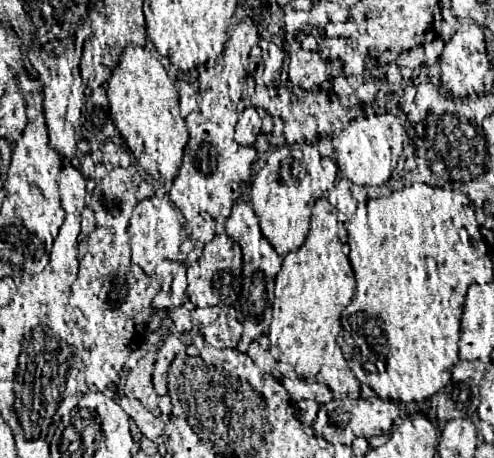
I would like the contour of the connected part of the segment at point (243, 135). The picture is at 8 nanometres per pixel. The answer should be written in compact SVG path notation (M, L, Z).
M246 106L238 118L236 130L234 130L234 140L242 146L254 144L256 136L260 134L262 128L262 112L254 106Z

